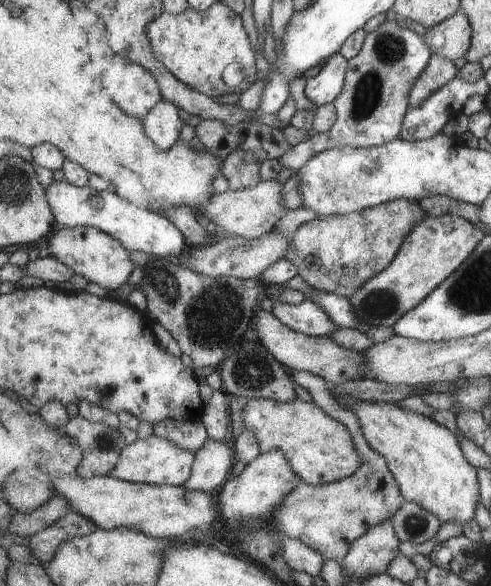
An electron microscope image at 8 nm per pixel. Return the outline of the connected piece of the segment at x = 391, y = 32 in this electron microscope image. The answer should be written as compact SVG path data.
M398 18L384 21L375 31L369 32L364 39L361 50L348 61L345 74L344 90L333 104L337 110L336 122L330 130L314 134L306 141L294 145L284 156L278 160L284 168L291 168L294 172L308 163L310 158L328 149L351 146L367 148L389 143L400 136L401 126L406 111L409 110L409 96L420 74L428 66L432 59L433 49L428 42L414 31L398 25Z

